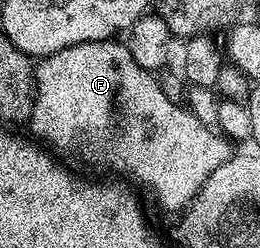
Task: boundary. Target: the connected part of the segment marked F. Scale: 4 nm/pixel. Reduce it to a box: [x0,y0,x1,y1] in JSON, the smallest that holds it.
[34,41,233,212]

